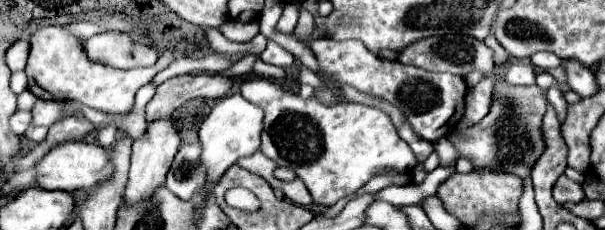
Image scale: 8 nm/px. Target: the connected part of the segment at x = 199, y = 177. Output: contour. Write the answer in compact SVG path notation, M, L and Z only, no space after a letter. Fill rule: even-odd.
M184 143L166 175L164 185L184 201L190 201L204 183L204 165L200 161L200 151L200 143Z

